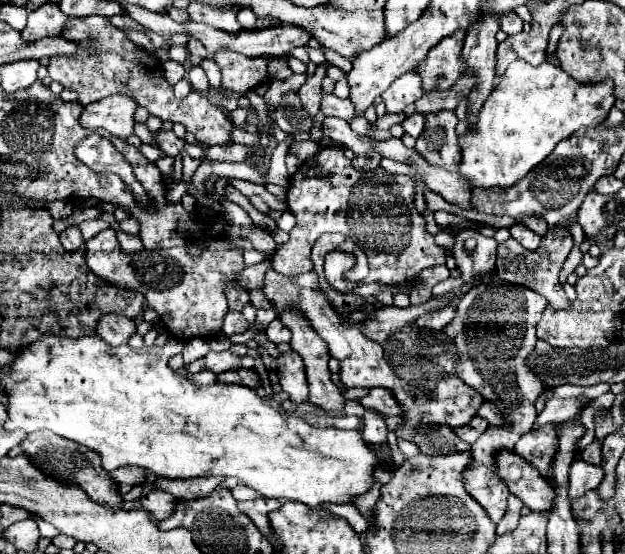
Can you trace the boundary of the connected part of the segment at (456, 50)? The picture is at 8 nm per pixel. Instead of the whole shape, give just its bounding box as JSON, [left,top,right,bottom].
[416,29,466,91]

